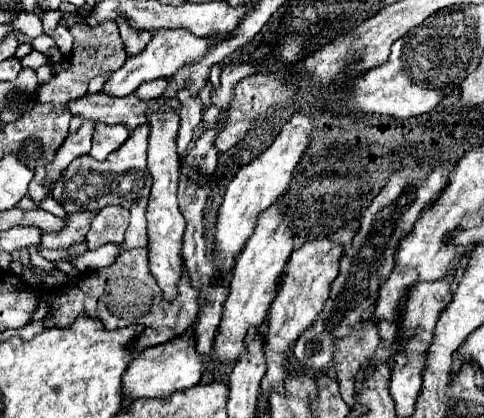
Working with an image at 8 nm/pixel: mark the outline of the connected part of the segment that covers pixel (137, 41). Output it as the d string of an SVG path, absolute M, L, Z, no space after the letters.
M119 17L119 21L115 21L119 31L121 31L121 39L125 43L125 51L127 55L137 55L145 49L147 41L151 39L151 33L149 31L137 31L137 29L131 29L131 25L127 25L127 17Z

